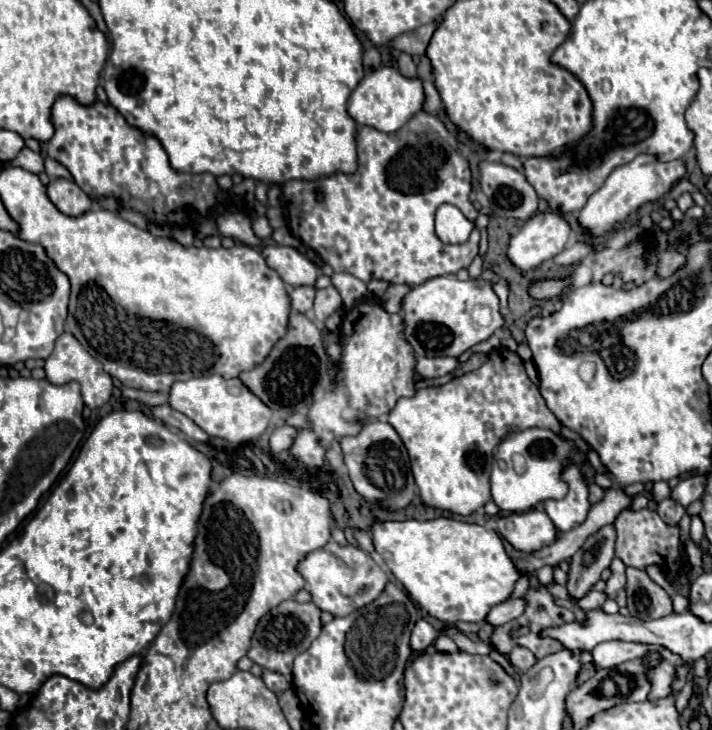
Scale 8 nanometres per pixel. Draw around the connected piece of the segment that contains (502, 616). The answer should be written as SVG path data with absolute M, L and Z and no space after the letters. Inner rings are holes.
M520 597L520 599L508 599L508 601L496 605L496 607L490 611L486 621L498 627L498 625L504 625L504 623L520 617L520 615L524 613L524 609L526 609L526 599L524 599L524 597Z

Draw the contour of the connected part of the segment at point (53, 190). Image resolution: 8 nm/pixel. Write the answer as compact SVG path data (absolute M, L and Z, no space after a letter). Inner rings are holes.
M52 179L48 185L48 197L64 215L70 217L80 217L92 209L92 199L68 179Z

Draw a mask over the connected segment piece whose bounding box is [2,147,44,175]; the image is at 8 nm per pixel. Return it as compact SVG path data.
M24 147L12 161L6 161L2 165L2 169L6 169L6 167L22 167L22 169L38 175L38 173L44 173L44 157L40 153L34 153L28 147Z

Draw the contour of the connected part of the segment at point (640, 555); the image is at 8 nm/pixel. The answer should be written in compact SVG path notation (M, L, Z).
M624 509L614 521L614 529L616 529L616 557L622 559L626 567L636 567L644 571L650 565L658 565L666 575L668 583L674 587L674 591L684 597L690 597L690 579L686 575L688 557L684 553L686 549L680 539L678 525L664 523L662 517L652 509Z

